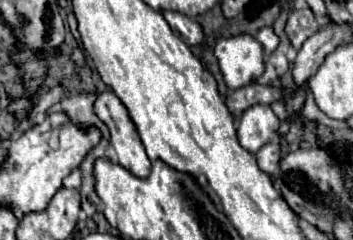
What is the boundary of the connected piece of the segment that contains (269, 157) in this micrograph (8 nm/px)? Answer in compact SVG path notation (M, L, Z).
M278 140L268 142L268 144L262 146L260 152L256 154L258 166L260 166L264 172L268 172L268 174L276 174L276 172L278 172L280 158L282 158L282 152L280 152L280 142L278 142Z

